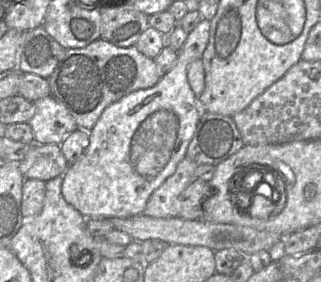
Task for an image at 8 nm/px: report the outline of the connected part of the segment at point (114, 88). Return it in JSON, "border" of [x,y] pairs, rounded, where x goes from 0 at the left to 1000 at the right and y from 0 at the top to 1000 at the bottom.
{"border":[[[305,138],[262,170],[206,174],[199,206],[146,284],[159,340],[202,372],[246,457],[280,465],[333,376],[408,326],[480,305],[511,262],[495,248],[480,209],[442,191],[421,163],[368,167],[330,142]]]}

